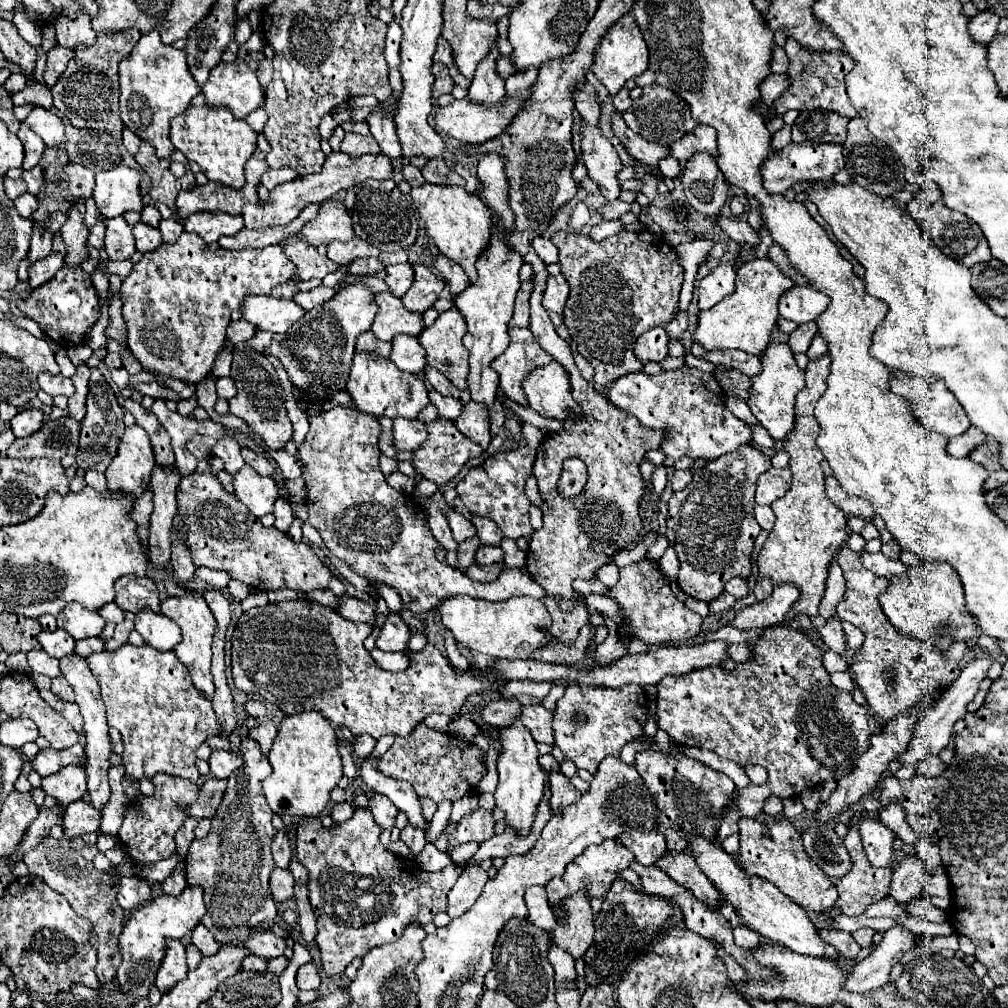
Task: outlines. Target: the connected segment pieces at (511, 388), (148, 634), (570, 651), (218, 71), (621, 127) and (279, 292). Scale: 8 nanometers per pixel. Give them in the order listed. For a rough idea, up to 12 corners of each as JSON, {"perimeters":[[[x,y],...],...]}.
{"perimeters":[[[510,328],[492,362],[508,400],[528,406],[522,380],[552,360],[528,328]],[[152,610],[136,614],[136,630],[160,652],[182,640],[178,624]],[[586,624],[572,644],[550,642],[534,652],[534,660],[576,666],[592,640]],[[244,60],[220,62],[202,86],[208,106],[246,118],[264,90]],[[620,114],[612,130],[624,148],[642,164],[658,168],[670,150],[640,138]],[[296,280],[278,284],[270,296],[292,300],[298,292]]]}

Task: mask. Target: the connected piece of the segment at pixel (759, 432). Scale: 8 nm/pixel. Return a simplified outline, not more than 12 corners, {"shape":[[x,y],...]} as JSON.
{"shape":[[752,426],[757,445],[776,450],[776,444],[766,428]]}

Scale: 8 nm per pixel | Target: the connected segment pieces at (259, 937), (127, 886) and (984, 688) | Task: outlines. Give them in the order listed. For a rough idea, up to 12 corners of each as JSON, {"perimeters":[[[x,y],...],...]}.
{"perimeters":[[[272,932],[250,936],[246,948],[262,958],[278,958],[288,948]],[[118,880],[118,904],[132,910],[150,900],[148,882]],[[990,678],[980,684],[978,694],[968,704],[968,710],[978,710],[988,694]]]}

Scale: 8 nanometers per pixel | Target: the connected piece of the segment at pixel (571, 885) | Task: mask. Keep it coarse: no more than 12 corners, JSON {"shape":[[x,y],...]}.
{"shape":[[620,840],[586,848],[546,884],[550,908],[576,890],[604,898],[634,854]]}

